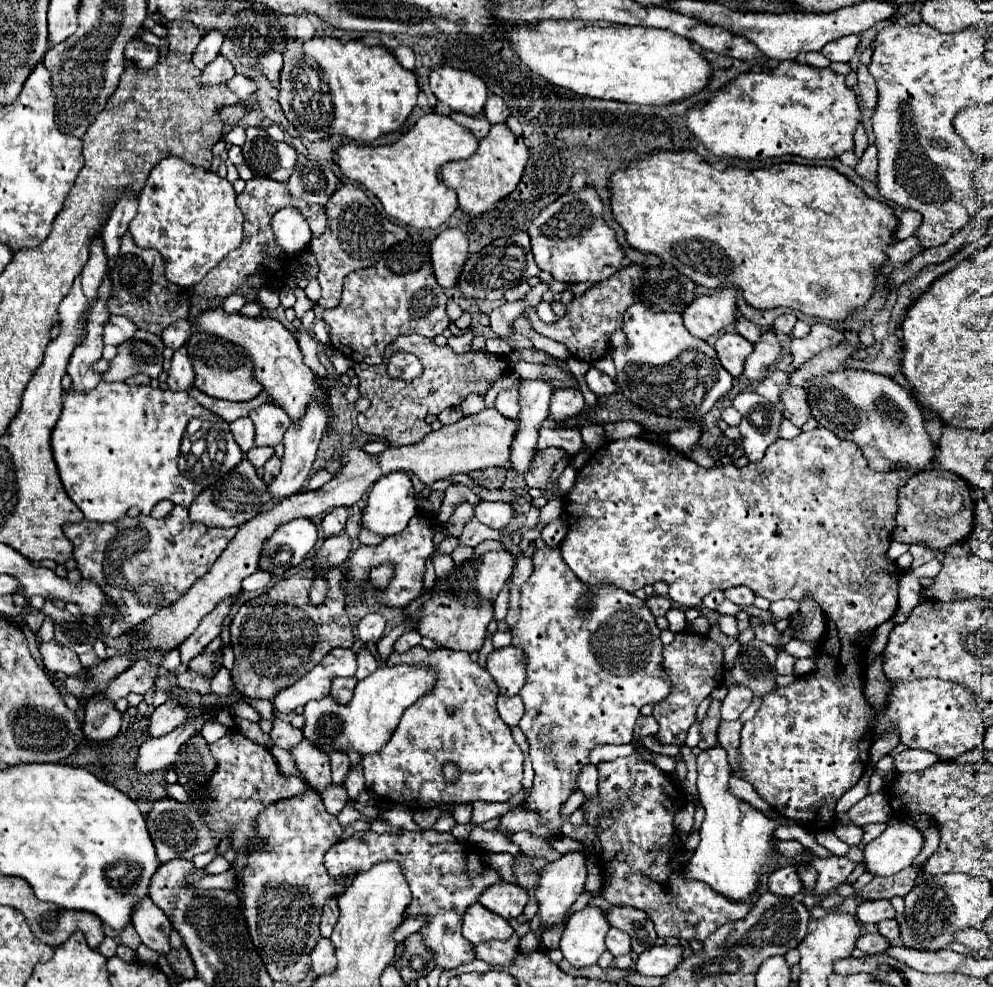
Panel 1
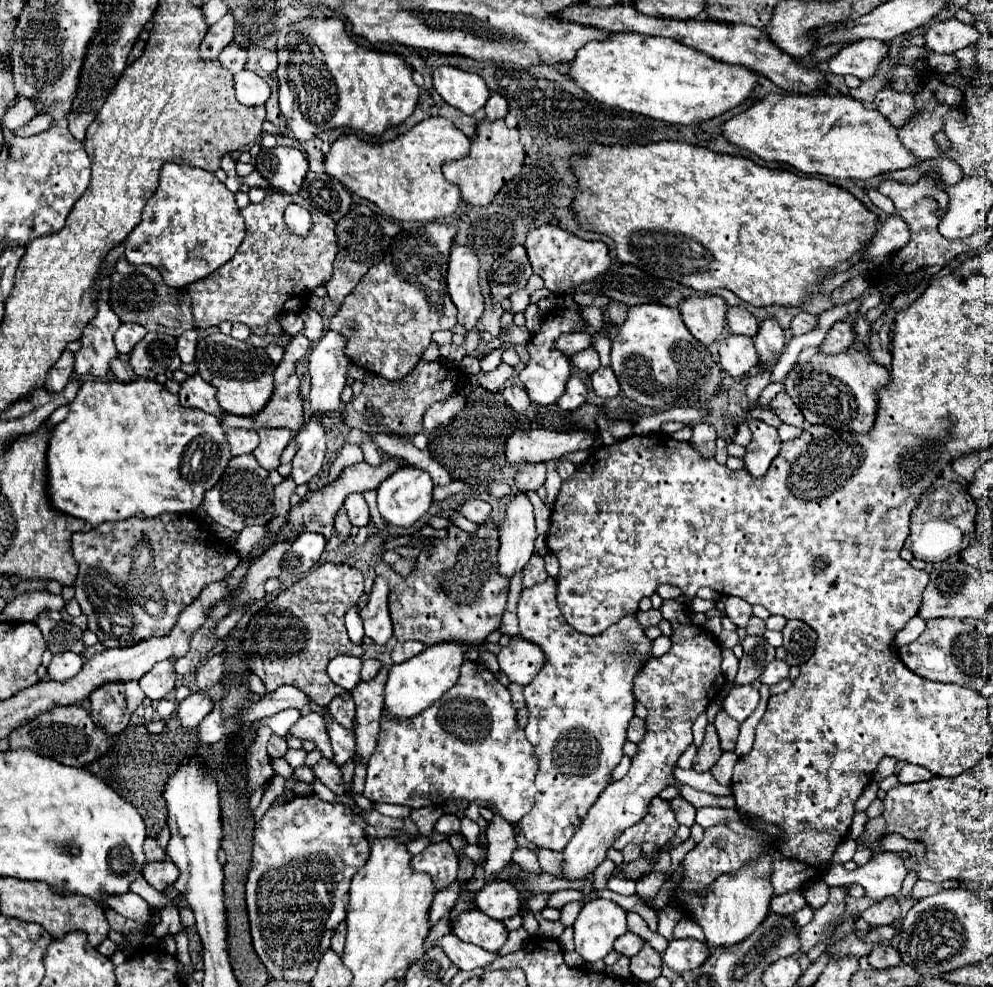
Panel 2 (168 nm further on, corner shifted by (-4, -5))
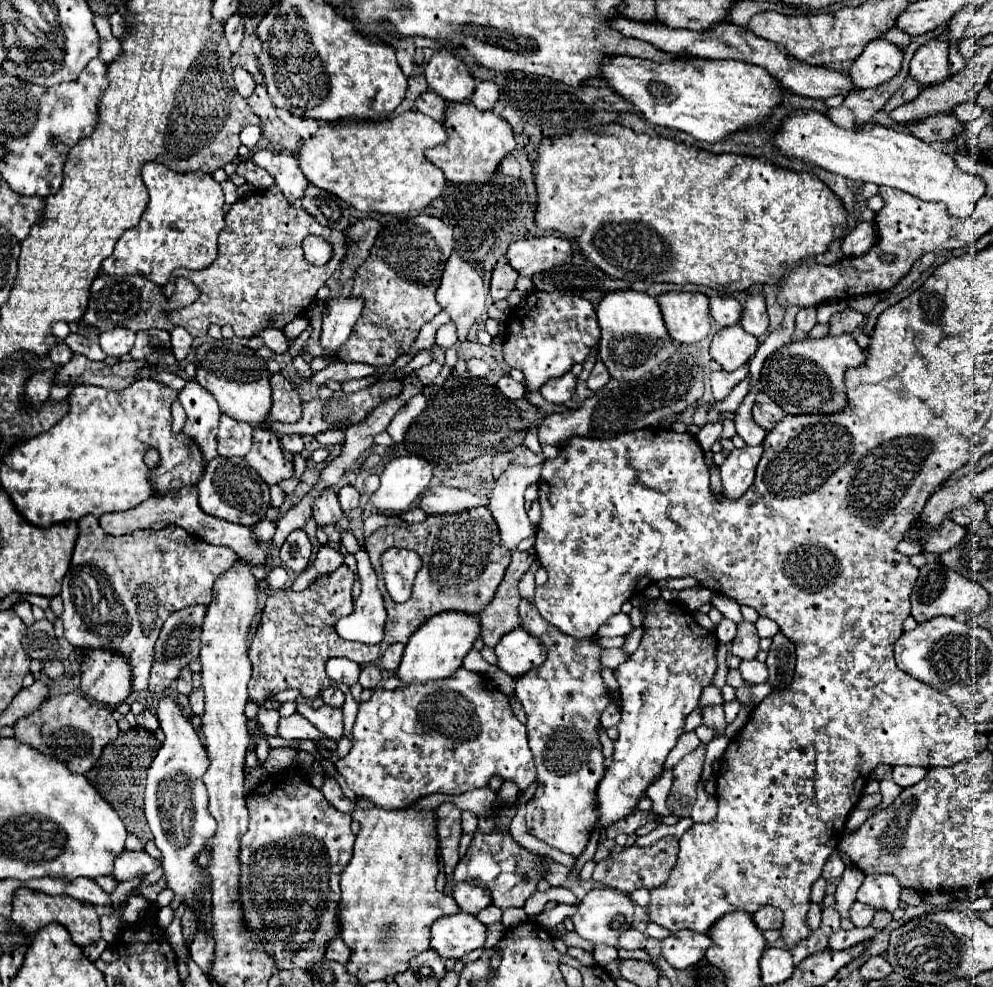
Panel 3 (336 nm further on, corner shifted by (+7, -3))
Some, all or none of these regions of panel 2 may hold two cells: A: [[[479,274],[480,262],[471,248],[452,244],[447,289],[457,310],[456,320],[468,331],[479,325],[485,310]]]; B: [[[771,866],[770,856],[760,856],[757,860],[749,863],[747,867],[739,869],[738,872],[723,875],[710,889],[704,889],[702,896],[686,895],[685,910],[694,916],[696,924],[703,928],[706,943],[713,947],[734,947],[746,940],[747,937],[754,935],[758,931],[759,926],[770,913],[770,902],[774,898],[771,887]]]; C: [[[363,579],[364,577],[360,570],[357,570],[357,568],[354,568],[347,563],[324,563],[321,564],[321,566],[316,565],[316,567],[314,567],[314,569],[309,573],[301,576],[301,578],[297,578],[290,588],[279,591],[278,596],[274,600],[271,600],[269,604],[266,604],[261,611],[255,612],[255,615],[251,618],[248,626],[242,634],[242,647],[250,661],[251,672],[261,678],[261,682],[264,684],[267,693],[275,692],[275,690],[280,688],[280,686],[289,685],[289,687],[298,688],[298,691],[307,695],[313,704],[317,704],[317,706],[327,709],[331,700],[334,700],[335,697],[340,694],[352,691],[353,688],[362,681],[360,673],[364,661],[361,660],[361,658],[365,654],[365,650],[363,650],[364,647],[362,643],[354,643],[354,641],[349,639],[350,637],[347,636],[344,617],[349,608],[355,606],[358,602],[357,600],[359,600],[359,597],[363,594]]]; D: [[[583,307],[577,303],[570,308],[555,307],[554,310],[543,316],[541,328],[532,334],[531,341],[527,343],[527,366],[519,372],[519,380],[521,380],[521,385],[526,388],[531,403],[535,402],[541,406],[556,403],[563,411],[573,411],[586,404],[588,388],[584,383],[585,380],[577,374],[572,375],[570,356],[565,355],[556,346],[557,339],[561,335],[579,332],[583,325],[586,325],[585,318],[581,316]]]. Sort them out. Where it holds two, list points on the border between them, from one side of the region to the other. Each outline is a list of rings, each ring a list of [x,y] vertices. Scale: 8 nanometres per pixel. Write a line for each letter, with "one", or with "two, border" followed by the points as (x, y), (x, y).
A: one
B: one
C: two, border (360, 658), (358, 656), (339, 654), (327, 664), (327, 674), (347, 691)
D: two, border (572, 375), (566, 382), (564, 392), (556, 400), (556, 403)

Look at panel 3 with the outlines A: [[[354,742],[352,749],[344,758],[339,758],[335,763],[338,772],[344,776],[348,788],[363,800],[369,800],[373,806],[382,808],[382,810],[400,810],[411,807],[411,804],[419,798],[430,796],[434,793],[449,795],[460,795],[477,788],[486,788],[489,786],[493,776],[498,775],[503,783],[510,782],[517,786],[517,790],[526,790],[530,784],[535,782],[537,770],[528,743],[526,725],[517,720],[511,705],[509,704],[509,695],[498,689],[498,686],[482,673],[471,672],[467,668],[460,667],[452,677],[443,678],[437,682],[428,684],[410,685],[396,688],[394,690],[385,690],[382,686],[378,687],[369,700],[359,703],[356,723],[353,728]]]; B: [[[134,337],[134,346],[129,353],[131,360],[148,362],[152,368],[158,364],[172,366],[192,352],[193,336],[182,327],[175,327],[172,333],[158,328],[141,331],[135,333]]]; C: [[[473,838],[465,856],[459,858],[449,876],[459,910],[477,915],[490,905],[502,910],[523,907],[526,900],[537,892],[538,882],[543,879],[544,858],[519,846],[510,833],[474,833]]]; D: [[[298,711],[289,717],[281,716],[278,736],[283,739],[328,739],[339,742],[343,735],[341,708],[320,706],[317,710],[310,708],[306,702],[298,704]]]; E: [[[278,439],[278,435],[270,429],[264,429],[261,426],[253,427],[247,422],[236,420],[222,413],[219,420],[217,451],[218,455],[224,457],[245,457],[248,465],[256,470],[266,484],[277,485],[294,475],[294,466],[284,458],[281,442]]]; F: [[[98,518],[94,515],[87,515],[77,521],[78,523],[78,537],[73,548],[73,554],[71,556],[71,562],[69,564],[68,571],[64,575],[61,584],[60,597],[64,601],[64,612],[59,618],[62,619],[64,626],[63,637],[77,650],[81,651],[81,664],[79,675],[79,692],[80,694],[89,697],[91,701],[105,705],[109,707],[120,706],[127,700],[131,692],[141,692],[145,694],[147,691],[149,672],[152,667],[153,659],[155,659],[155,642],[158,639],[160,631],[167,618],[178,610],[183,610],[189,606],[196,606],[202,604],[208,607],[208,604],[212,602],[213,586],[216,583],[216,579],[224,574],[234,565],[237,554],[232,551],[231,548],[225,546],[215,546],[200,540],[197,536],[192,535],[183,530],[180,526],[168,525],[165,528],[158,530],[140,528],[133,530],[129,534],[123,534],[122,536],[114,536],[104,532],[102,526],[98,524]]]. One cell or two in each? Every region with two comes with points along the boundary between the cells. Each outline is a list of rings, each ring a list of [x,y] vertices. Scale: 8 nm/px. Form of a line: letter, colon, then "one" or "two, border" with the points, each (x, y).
A: one
B: two, border (171, 333), (171, 351), (177, 361)
C: two, border (454, 887), (459, 882), (467, 880), (481, 885), (490, 894), (493, 904)
D: two, border (297, 712), (303, 715), (326, 738)
E: two, border (255, 427), (252, 432), (252, 443), (245, 457)
F: two, border (80, 650), (103, 648), (118, 654), (130, 668), (132, 691)

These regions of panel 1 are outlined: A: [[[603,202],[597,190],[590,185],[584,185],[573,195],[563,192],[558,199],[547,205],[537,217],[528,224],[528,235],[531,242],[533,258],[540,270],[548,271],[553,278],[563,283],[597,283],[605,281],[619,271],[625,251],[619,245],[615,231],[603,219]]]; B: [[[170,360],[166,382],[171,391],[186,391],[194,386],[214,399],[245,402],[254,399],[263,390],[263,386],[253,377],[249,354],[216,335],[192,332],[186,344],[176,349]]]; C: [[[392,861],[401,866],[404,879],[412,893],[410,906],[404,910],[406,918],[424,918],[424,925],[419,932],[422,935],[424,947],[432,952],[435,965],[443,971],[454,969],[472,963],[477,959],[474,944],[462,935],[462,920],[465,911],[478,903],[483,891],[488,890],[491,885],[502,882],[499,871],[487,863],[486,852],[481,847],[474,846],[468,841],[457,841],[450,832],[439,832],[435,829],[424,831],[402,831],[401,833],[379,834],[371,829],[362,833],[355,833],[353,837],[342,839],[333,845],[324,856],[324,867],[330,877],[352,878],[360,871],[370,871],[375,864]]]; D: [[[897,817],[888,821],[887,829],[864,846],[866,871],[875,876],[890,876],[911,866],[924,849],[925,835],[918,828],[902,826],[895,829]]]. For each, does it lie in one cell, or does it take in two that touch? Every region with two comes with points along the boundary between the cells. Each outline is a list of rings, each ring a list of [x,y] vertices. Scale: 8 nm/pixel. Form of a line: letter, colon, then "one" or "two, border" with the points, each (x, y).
A: one
B: two, border (185, 345), (187, 355), (193, 367), (194, 385)
C: one
D: one

